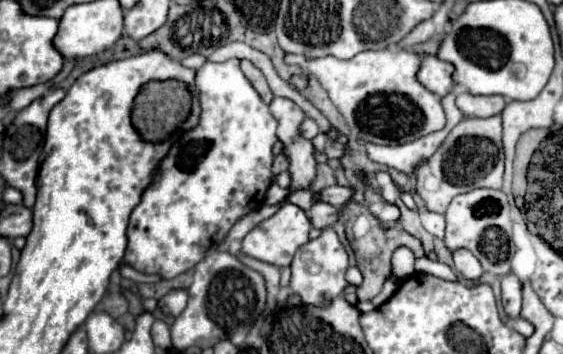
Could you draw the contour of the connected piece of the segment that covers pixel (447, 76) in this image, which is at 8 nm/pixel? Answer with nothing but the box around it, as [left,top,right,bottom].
[416,55,452,97]

